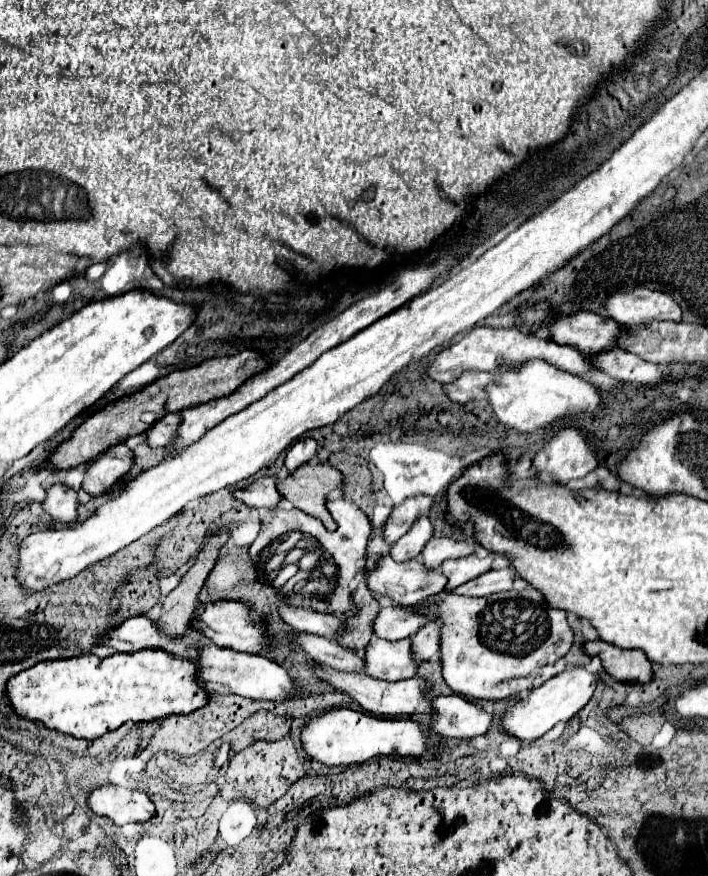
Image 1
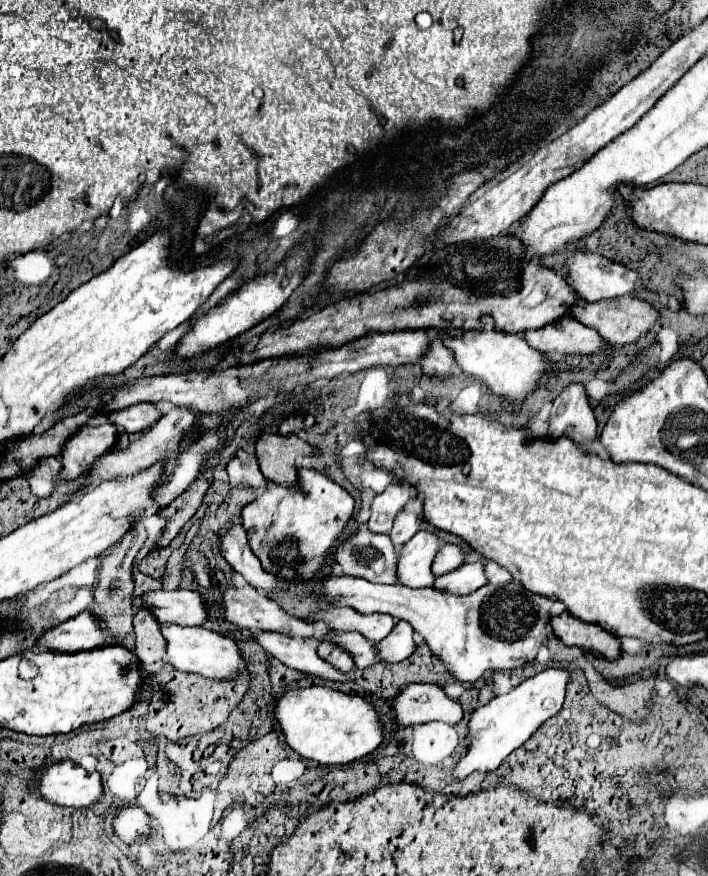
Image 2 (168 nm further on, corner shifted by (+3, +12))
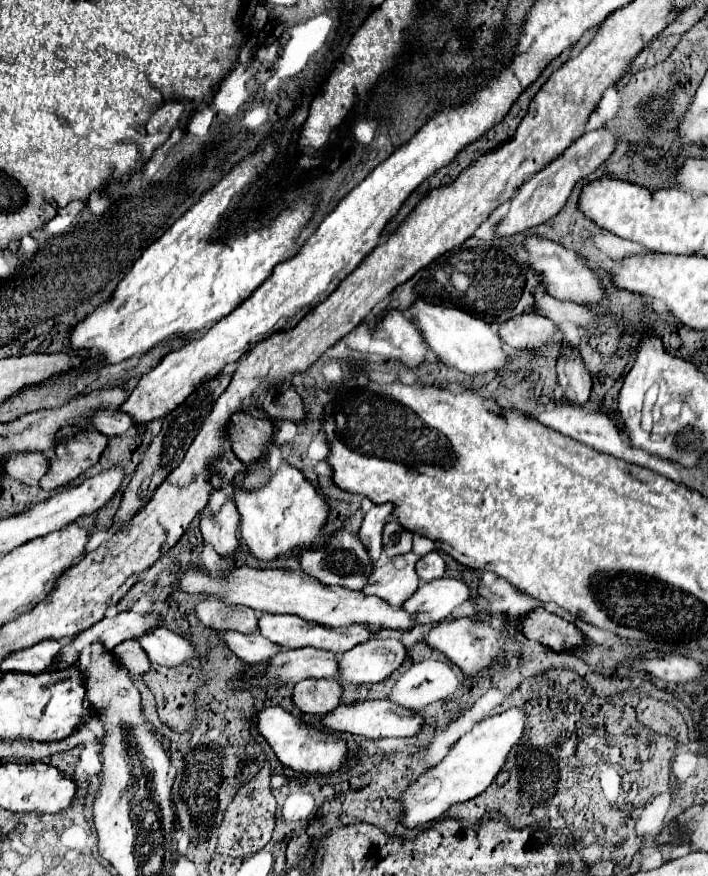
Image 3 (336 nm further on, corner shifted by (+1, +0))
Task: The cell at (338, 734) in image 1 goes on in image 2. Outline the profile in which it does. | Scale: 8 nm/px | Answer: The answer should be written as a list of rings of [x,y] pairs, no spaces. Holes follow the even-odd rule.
[[[307,687],[307,689],[289,691],[277,701],[275,717],[281,723],[287,745],[293,747],[301,757],[307,757],[321,765],[343,765],[355,761],[359,757],[373,753],[385,741],[385,725],[381,723],[379,709],[373,703],[369,703],[365,697],[347,695],[327,687]]]

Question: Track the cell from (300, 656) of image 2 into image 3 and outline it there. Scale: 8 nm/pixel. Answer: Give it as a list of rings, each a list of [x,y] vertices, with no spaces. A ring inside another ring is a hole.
[[[223,631],[223,643],[245,663],[269,663],[269,659],[281,651],[279,645],[271,643],[259,633],[245,635],[239,631]]]

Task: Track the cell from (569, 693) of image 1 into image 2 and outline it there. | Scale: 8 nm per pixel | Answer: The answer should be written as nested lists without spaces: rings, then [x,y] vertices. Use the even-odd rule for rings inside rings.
[[[545,669],[521,685],[517,685],[507,695],[491,699],[487,705],[479,707],[469,721],[469,735],[475,739],[467,755],[457,763],[453,775],[463,779],[473,771],[493,771],[501,761],[515,749],[519,749],[547,719],[557,715],[565,701],[565,687],[571,681],[569,669]]]

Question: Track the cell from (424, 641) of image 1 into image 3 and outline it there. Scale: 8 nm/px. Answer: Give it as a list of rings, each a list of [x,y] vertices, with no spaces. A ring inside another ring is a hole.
[[[369,639],[345,653],[341,659],[341,685],[379,683],[405,659],[405,647],[397,639]]]

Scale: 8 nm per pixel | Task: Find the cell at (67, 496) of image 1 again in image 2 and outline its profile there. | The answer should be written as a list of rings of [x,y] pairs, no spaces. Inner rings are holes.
[[[49,457],[49,459],[43,459],[35,469],[33,473],[29,475],[29,485],[31,485],[31,493],[35,497],[47,497],[51,495],[51,491],[55,489],[55,483],[61,481],[59,475],[61,475],[61,461],[57,457]]]

